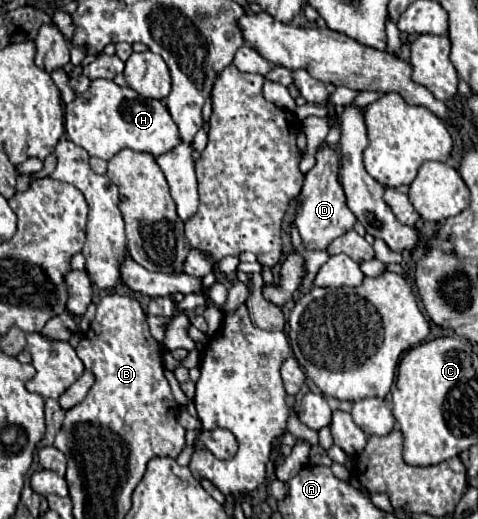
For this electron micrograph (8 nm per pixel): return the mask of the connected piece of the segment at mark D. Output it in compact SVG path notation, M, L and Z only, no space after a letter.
M323 144L317 154L315 166L305 174L303 188L297 196L297 212L295 212L295 228L299 228L299 236L305 250L325 250L335 238L343 236L357 222L353 212L345 204L345 194L339 182L339 154L333 146Z

